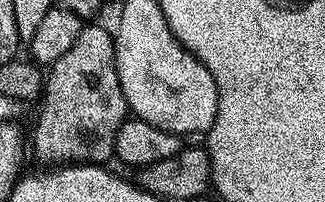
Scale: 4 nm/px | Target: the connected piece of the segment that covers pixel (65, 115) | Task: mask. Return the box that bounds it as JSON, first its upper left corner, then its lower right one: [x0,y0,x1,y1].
[30,24,130,168]

